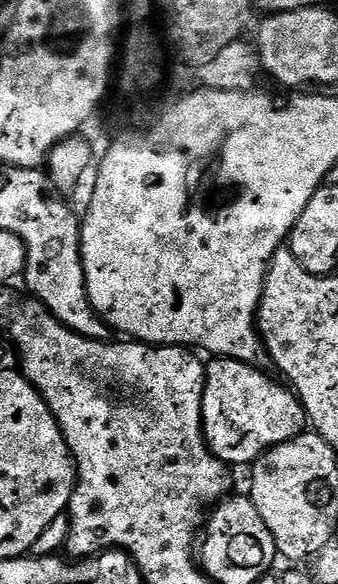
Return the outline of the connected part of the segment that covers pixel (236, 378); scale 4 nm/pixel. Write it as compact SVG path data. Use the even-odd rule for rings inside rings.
M217 357L212 362L205 369L201 423L205 426L205 442L216 459L226 465L241 463L245 455L256 457L306 430L305 409L288 386L280 387L276 378L249 368L238 359Z

